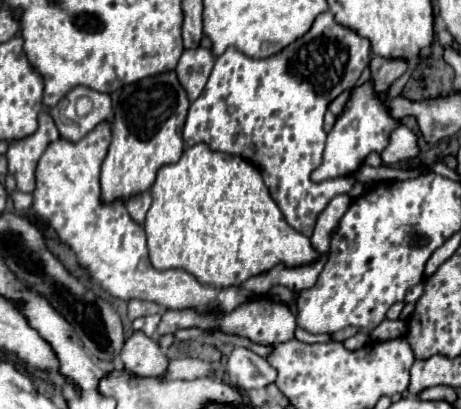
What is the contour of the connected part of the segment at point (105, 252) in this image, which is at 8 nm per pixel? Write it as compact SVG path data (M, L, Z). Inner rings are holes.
M100 122L90 134L72 144L66 138L52 142L44 156L38 160L36 168L36 188L32 192L32 208L40 214L58 234L58 238L70 246L76 254L78 264L86 268L92 280L100 284L110 296L120 300L150 300L170 310L212 310L232 312L236 306L244 304L252 292L242 288L214 288L200 284L194 276L184 270L158 272L148 260L146 234L140 224L136 224L124 206L124 200L114 200L110 204L100 198L100 166L110 146L110 122Z

